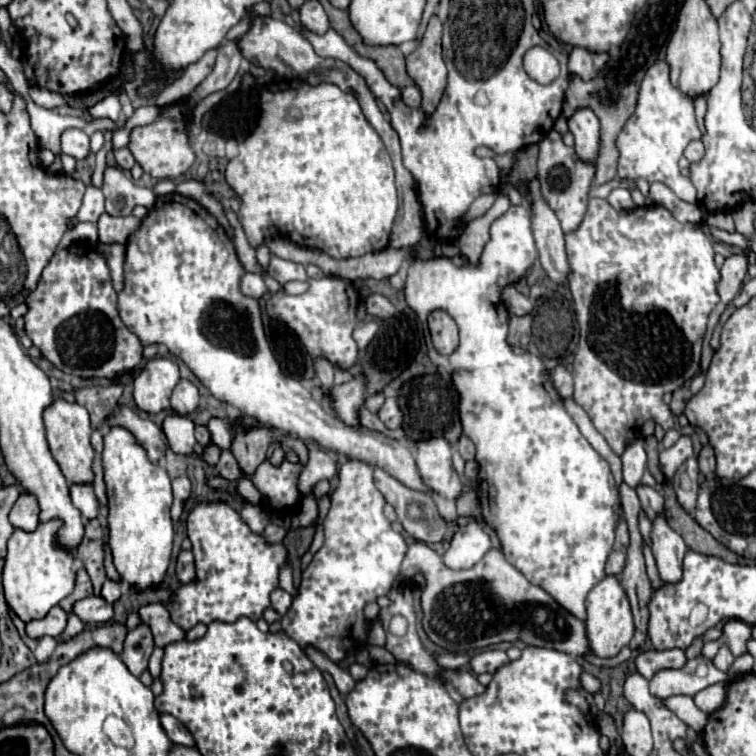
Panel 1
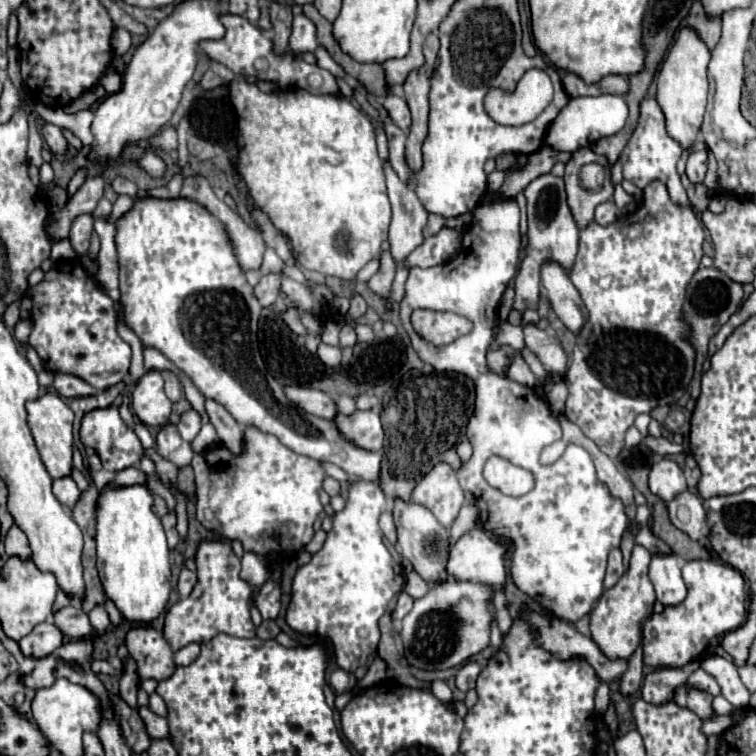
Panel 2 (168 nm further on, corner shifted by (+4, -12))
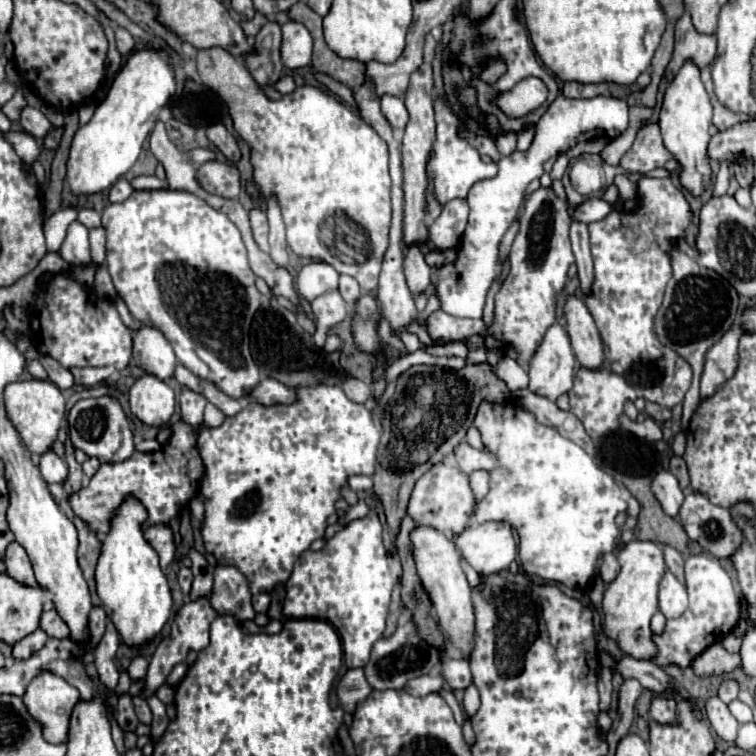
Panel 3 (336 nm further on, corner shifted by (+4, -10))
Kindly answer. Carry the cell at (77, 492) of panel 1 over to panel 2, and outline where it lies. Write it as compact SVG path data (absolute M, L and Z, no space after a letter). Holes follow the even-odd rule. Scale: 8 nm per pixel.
M66 476L66 480L54 480L54 496L66 506L66 508L74 508L76 502L80 500L80 490L76 486L76 482Z

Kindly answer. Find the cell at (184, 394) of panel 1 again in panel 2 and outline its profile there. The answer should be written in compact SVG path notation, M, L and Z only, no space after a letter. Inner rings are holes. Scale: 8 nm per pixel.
M162 372L164 380L166 380L166 396L172 400L172 404L176 404L182 398L182 386L178 382L178 378L170 372Z

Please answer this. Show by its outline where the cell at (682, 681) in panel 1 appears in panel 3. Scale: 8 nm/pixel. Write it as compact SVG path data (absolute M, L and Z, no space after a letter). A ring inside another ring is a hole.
M714 696L706 702L706 716L722 740L728 740L728 742L736 740L736 732L738 732L740 724L718 696Z

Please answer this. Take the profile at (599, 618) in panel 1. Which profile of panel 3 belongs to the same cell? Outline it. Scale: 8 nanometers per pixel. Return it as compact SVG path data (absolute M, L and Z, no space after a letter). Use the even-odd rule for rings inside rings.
M632 540L624 544L618 552L620 572L604 592L604 634L618 642L620 650L636 660L654 660L658 654L656 644L652 642L650 618L658 610L658 582L666 574L666 562L662 546L656 542Z

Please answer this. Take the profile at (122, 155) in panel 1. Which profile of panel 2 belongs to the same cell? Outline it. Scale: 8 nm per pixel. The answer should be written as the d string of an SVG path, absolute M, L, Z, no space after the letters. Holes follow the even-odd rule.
M120 174L112 180L112 188L116 194L130 194L130 196L136 196L136 190L138 190L134 182L130 182L128 178L124 178Z

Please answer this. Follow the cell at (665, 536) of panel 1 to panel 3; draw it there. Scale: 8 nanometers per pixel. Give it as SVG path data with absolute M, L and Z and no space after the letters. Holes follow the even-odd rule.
M666 572L662 582L660 582L660 590L658 590L658 606L660 612L666 618L678 618L684 614L686 606L688 606L688 594L684 584L680 584L674 574Z

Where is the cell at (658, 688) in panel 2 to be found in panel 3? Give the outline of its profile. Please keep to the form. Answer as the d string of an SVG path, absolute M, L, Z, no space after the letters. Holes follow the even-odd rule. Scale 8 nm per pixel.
M656 696L650 706L650 714L658 724L676 724L676 700L666 698L666 696Z

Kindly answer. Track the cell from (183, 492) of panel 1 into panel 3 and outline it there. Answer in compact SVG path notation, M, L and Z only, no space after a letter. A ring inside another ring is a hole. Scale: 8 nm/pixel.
M150 526L144 532L144 540L156 550L156 554L160 558L160 568L166 570L166 566L172 562L174 552L176 552L172 530L166 526Z

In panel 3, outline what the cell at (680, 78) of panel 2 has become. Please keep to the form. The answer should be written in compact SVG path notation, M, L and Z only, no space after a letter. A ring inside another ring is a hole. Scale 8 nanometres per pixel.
M686 62L666 88L658 124L662 130L662 140L666 150L680 164L680 174L678 174L680 184L692 196L702 196L702 192L710 186L710 178L712 178L712 168L708 158L710 122L712 122L712 104L700 80L700 70L692 62Z

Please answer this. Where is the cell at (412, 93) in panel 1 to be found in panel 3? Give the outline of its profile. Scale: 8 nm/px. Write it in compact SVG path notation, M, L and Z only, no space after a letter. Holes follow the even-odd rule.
M384 96L384 98L382 98L382 114L386 116L386 120L388 120L388 122L392 124L392 128L396 128L396 130L404 130L404 126L408 124L408 110L406 110L402 98Z

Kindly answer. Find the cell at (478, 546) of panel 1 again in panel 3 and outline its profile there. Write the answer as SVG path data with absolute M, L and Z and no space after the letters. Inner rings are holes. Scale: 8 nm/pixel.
M508 522L468 526L454 544L478 574L496 574L508 568L516 556L516 540Z

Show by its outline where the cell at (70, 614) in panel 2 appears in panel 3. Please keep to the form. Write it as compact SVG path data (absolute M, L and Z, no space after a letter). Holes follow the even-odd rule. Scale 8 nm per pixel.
M48 610L40 618L40 628L50 638L68 638L68 626L62 622L62 618L56 614L56 610Z

